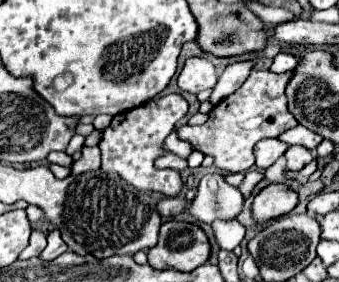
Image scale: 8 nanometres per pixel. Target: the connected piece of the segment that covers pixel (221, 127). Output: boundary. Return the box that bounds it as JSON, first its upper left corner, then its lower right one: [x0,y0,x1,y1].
[177,69,299,173]

